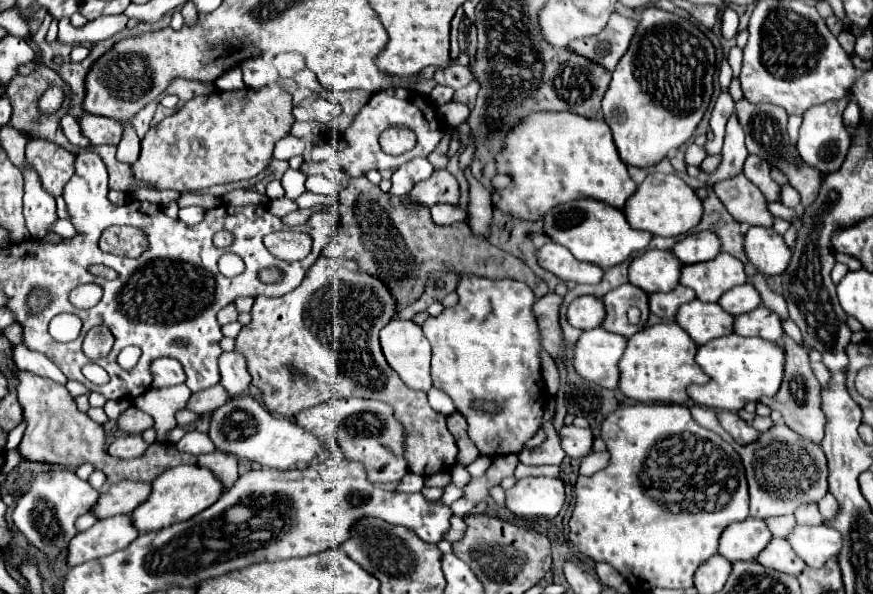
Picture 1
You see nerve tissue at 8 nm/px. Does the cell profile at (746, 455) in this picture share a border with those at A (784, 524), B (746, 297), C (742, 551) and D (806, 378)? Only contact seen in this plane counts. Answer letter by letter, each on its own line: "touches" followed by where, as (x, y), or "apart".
A: touches (779, 516)
B: apart
C: touches (756, 517)
D: touches (798, 433)

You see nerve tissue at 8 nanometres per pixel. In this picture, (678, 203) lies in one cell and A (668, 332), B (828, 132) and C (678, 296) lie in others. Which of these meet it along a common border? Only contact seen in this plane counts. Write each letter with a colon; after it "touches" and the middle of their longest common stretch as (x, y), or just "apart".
A: apart
B: apart
C: apart

